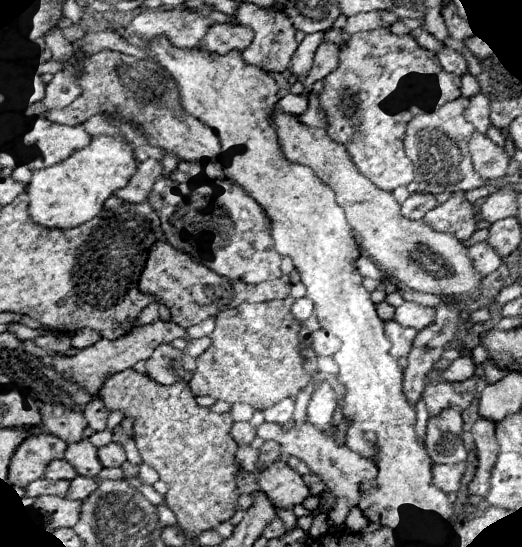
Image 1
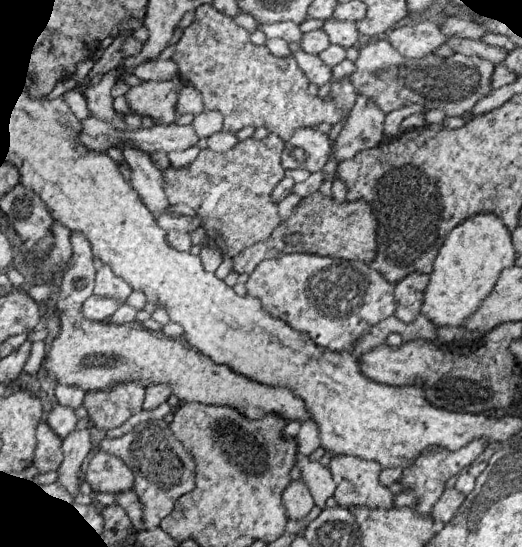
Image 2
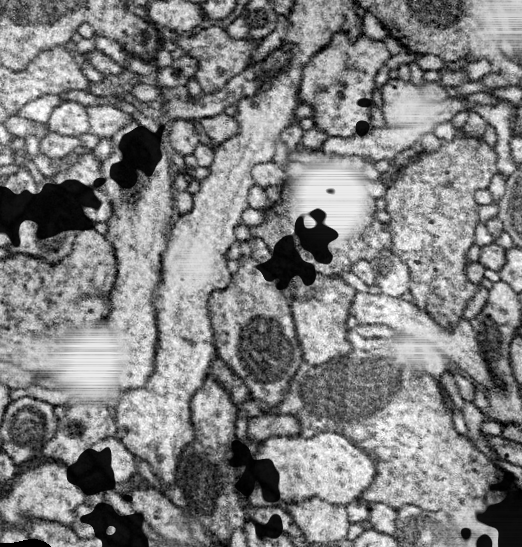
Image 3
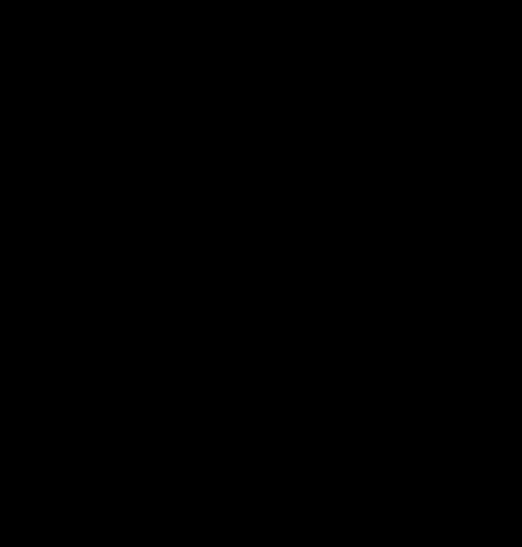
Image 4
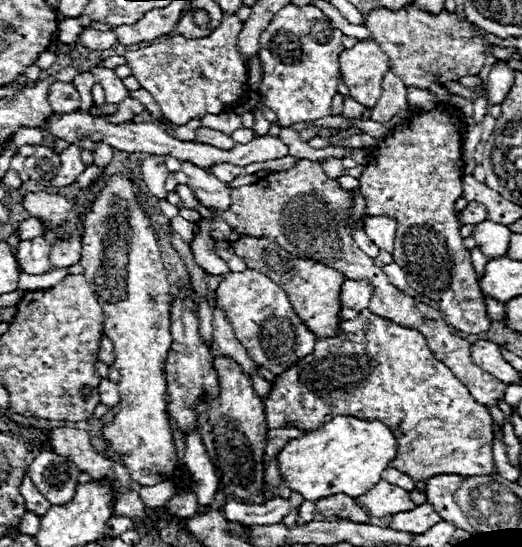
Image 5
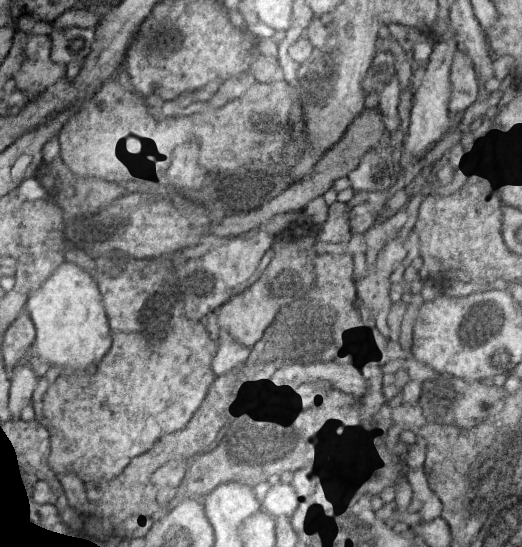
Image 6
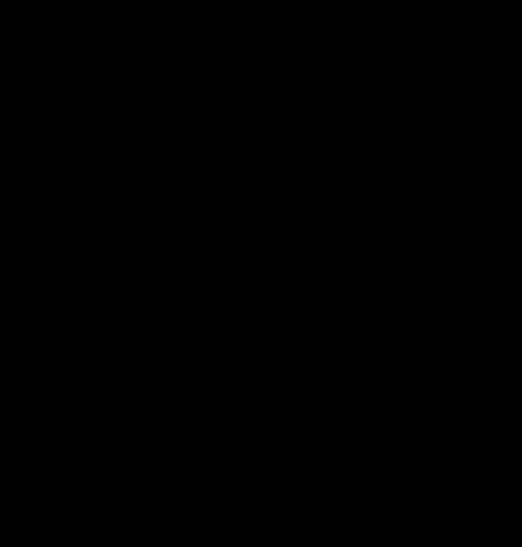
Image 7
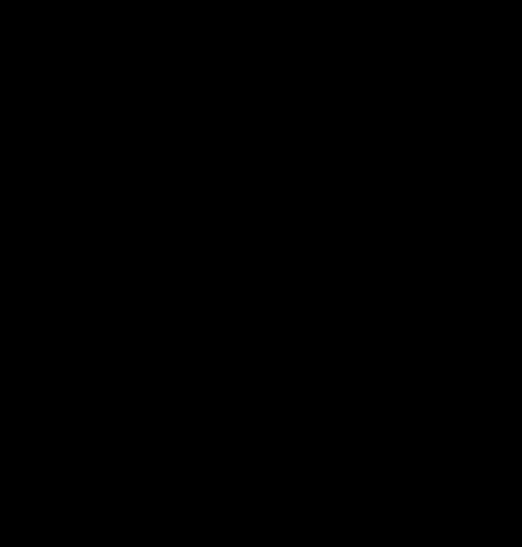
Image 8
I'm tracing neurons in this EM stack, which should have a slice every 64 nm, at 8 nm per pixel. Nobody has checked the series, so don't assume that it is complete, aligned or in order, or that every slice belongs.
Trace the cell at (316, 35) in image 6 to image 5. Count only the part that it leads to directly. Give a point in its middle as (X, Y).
(27, 229)

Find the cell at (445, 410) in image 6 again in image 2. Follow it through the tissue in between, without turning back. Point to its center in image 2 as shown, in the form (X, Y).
(155, 101)

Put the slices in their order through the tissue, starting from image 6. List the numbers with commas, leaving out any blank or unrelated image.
6, 5, 3, 1, 2

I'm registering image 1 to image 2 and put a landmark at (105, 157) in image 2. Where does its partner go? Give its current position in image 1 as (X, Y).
(348, 448)

